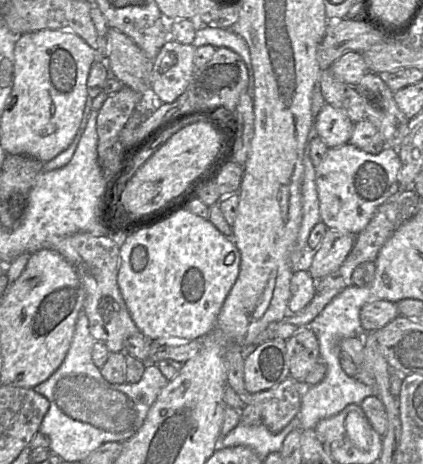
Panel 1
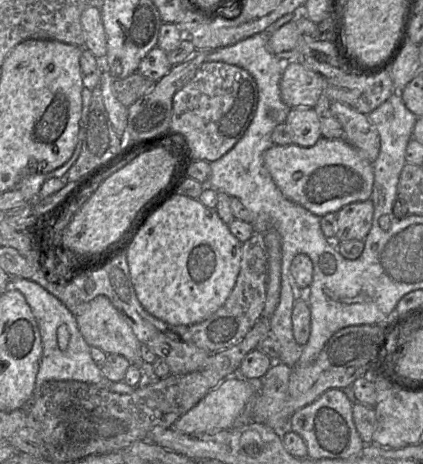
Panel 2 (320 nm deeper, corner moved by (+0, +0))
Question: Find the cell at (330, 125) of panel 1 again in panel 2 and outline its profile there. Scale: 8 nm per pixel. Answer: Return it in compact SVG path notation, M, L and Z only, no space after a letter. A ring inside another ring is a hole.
M314 108L291 109L285 120L292 137L292 144L302 148L314 146L322 138L320 122Z

